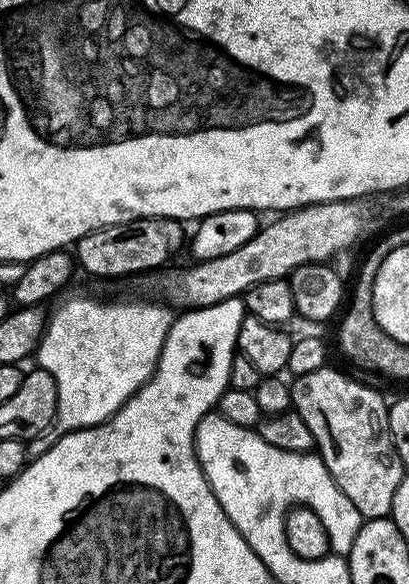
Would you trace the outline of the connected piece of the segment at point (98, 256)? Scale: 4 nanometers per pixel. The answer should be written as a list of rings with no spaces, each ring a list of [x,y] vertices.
[[[135,219],[129,223],[119,223],[118,225],[110,225],[103,227],[97,231],[86,233],[86,237],[82,237],[74,244],[74,259],[80,267],[88,275],[97,275],[100,279],[116,279],[119,275],[136,275],[139,271],[152,271],[155,267],[160,267],[176,250],[180,247],[180,242],[185,242],[186,231],[182,228],[179,219]]]

